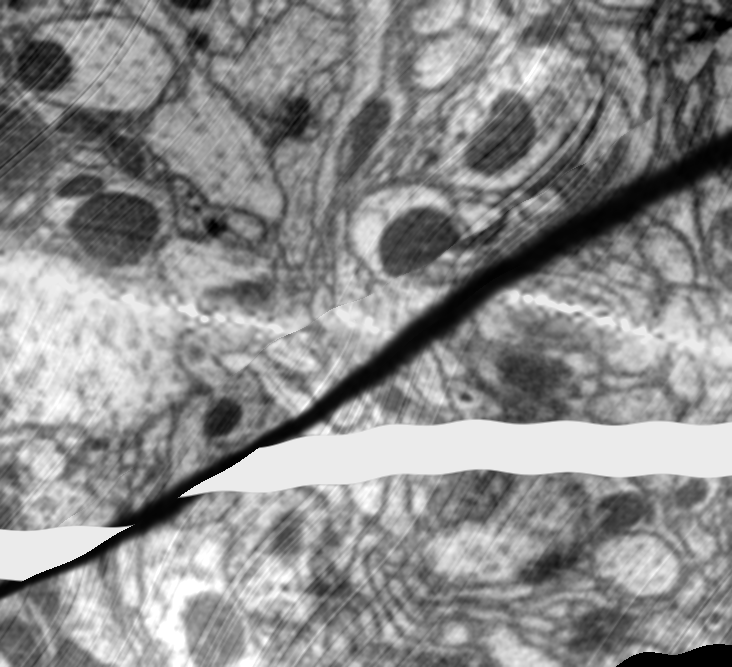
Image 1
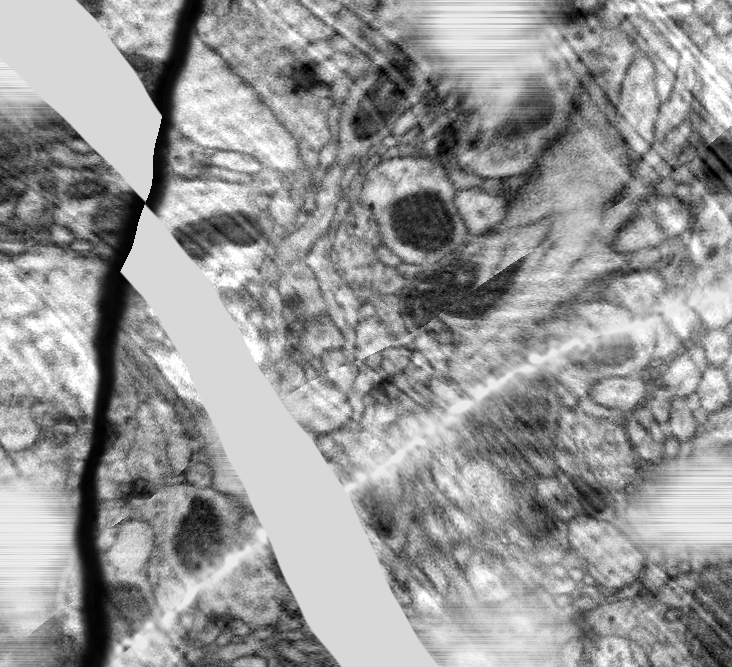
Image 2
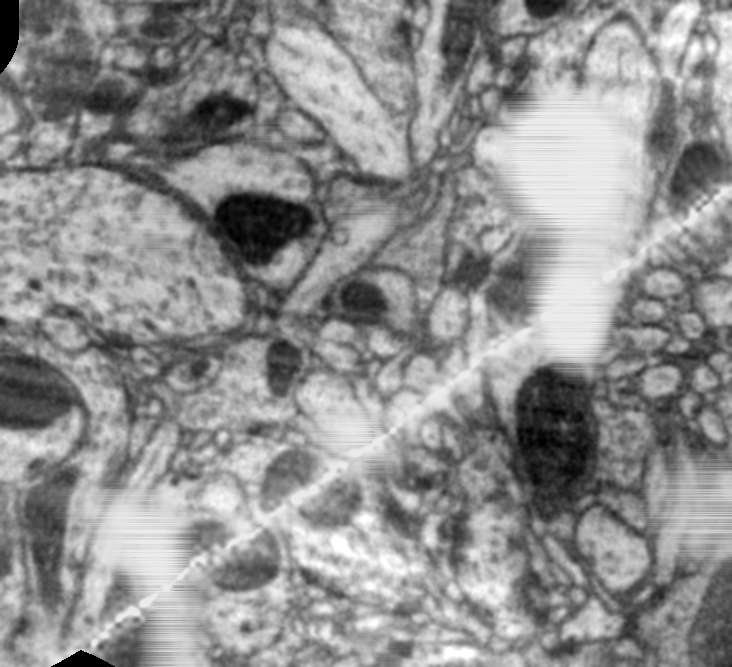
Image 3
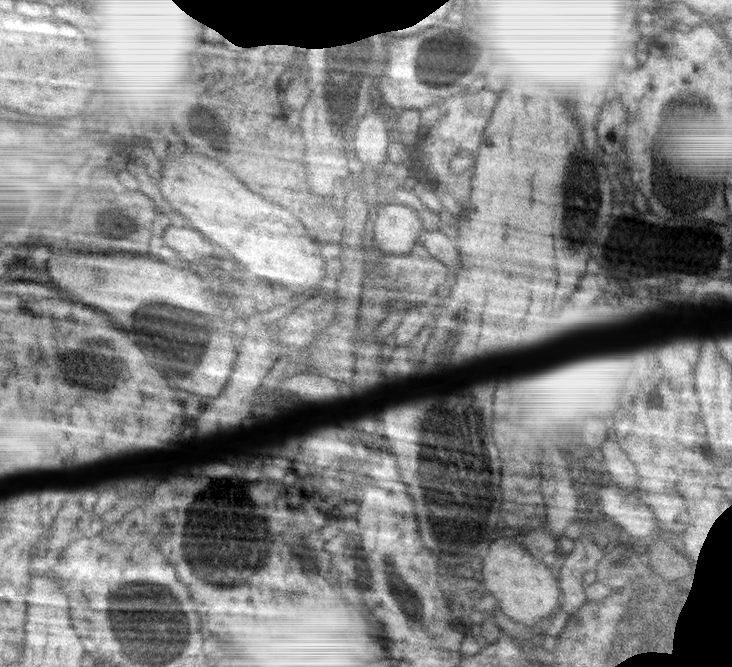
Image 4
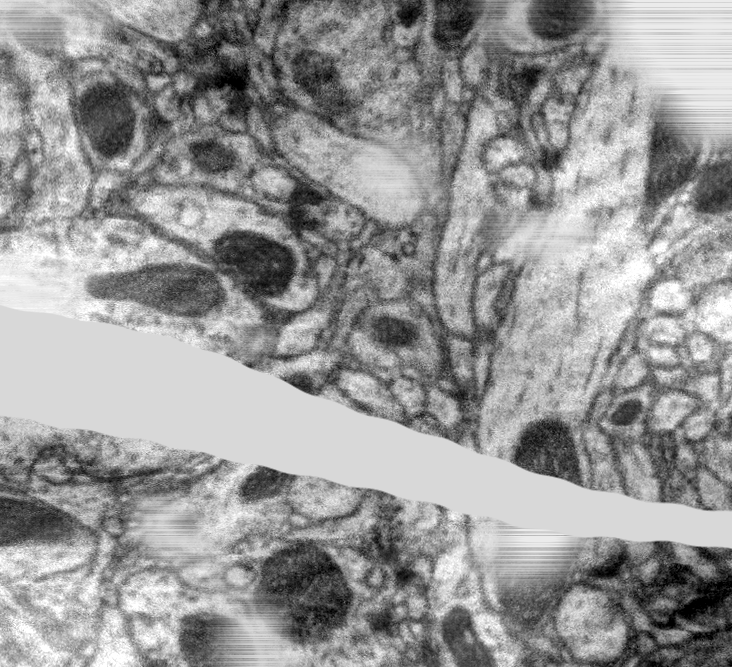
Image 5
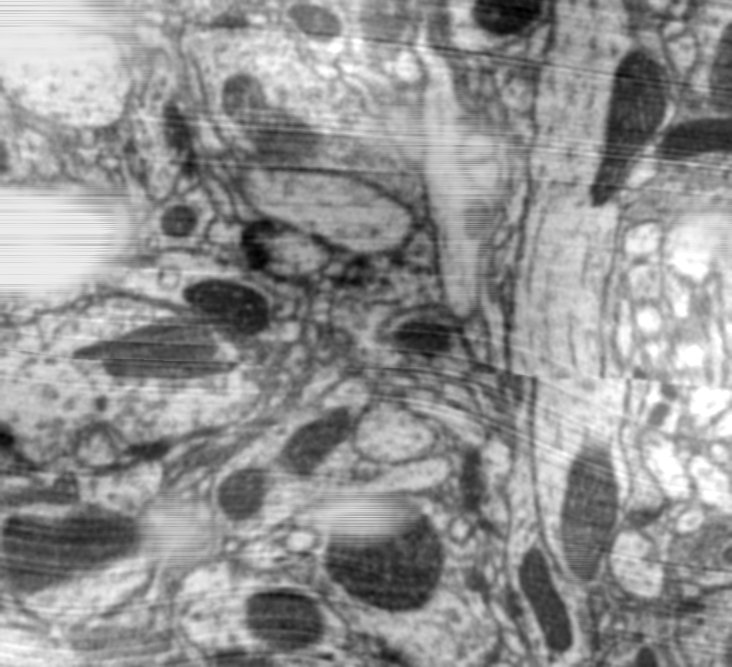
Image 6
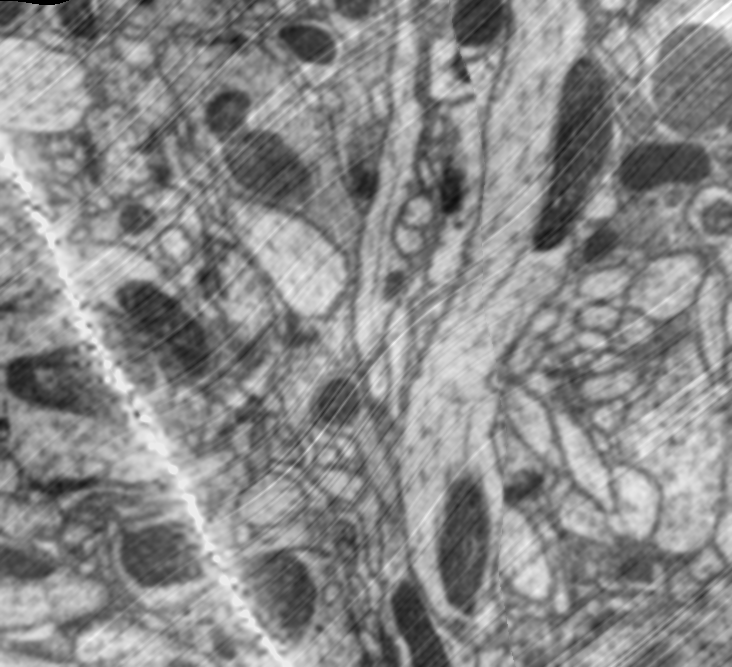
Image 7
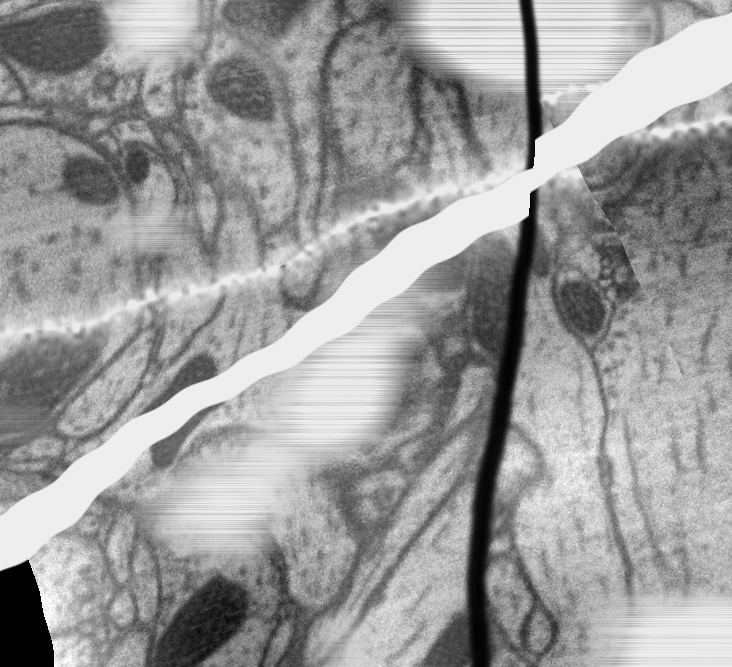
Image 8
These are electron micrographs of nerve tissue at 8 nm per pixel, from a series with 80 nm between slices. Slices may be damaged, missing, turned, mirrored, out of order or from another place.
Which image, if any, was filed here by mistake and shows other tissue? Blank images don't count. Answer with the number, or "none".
8

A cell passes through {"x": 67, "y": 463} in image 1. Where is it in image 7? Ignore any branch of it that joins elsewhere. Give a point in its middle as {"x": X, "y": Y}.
{"x": 0, "y": 473}

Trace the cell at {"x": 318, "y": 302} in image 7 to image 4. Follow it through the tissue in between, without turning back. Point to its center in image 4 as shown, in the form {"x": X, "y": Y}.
{"x": 260, "y": 237}

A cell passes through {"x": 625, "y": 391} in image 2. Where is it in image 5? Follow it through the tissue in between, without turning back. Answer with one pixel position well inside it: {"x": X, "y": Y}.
{"x": 672, "y": 408}

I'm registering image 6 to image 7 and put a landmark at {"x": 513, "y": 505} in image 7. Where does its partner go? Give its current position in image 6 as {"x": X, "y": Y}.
{"x": 637, "y": 523}

